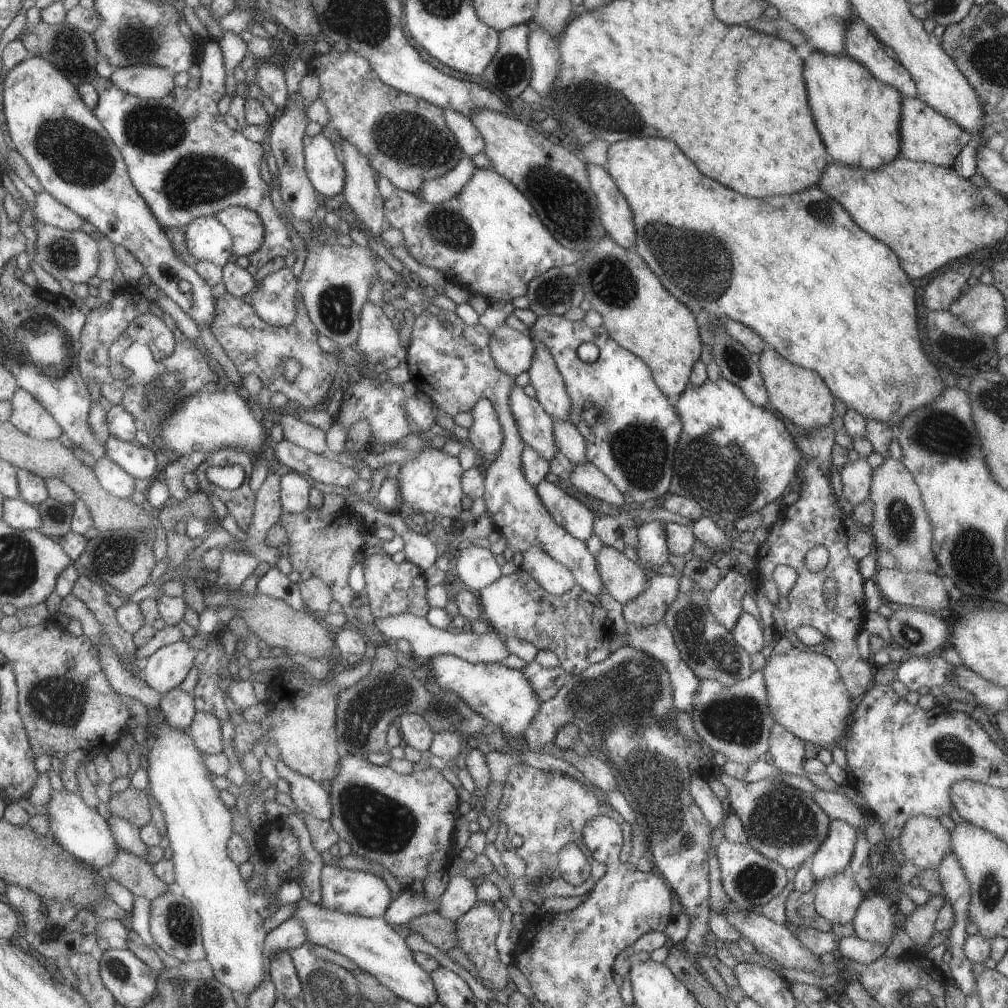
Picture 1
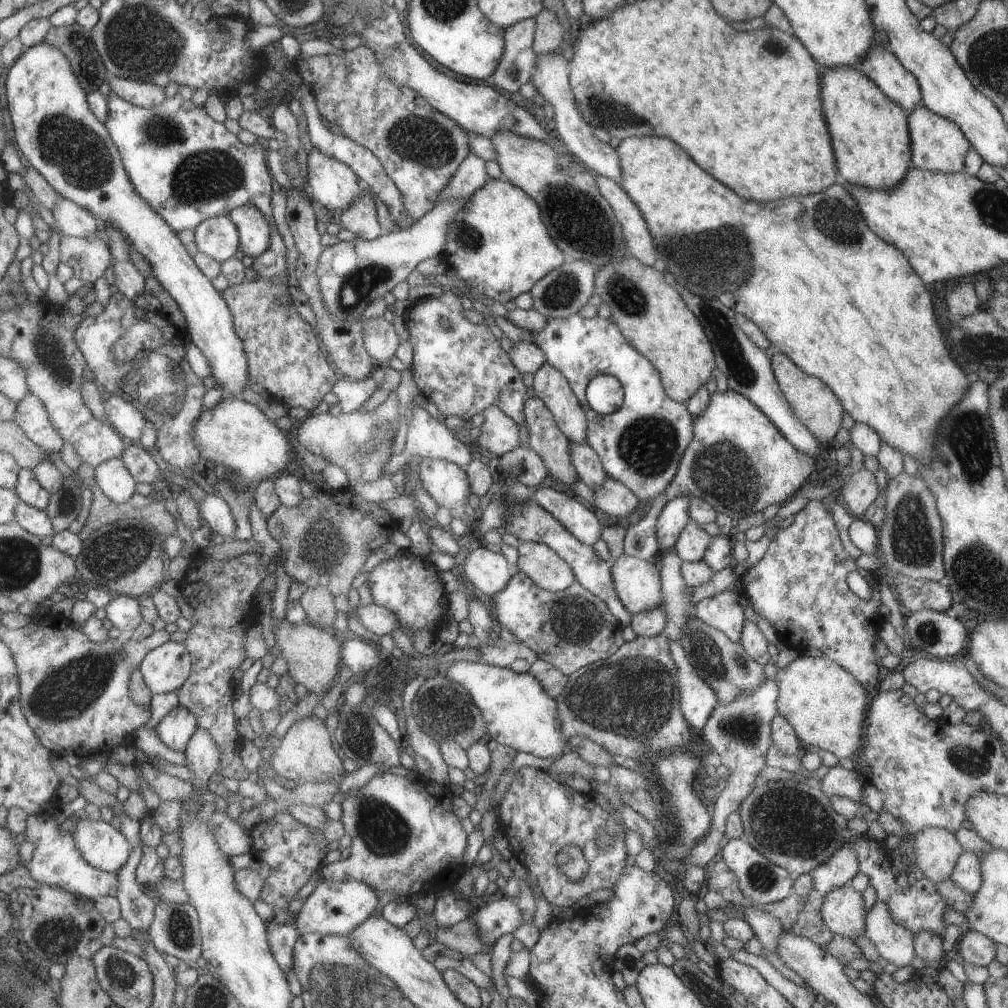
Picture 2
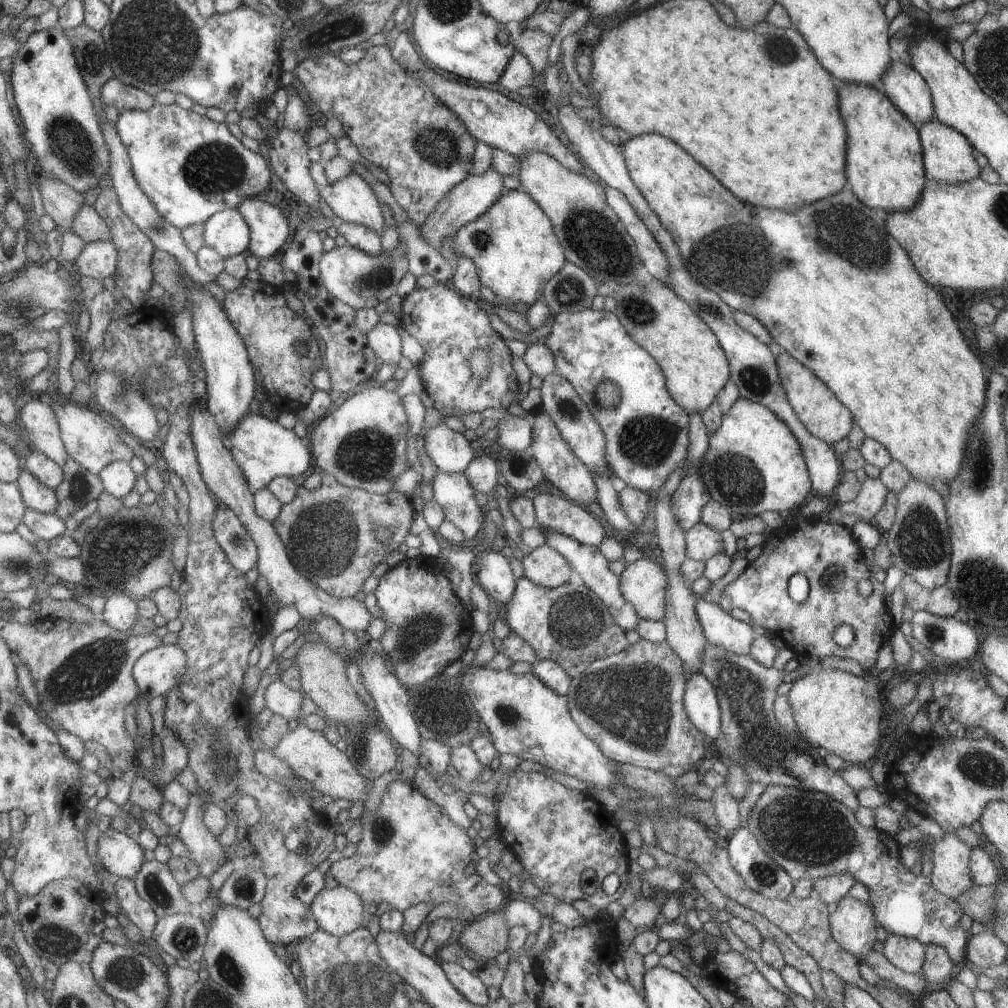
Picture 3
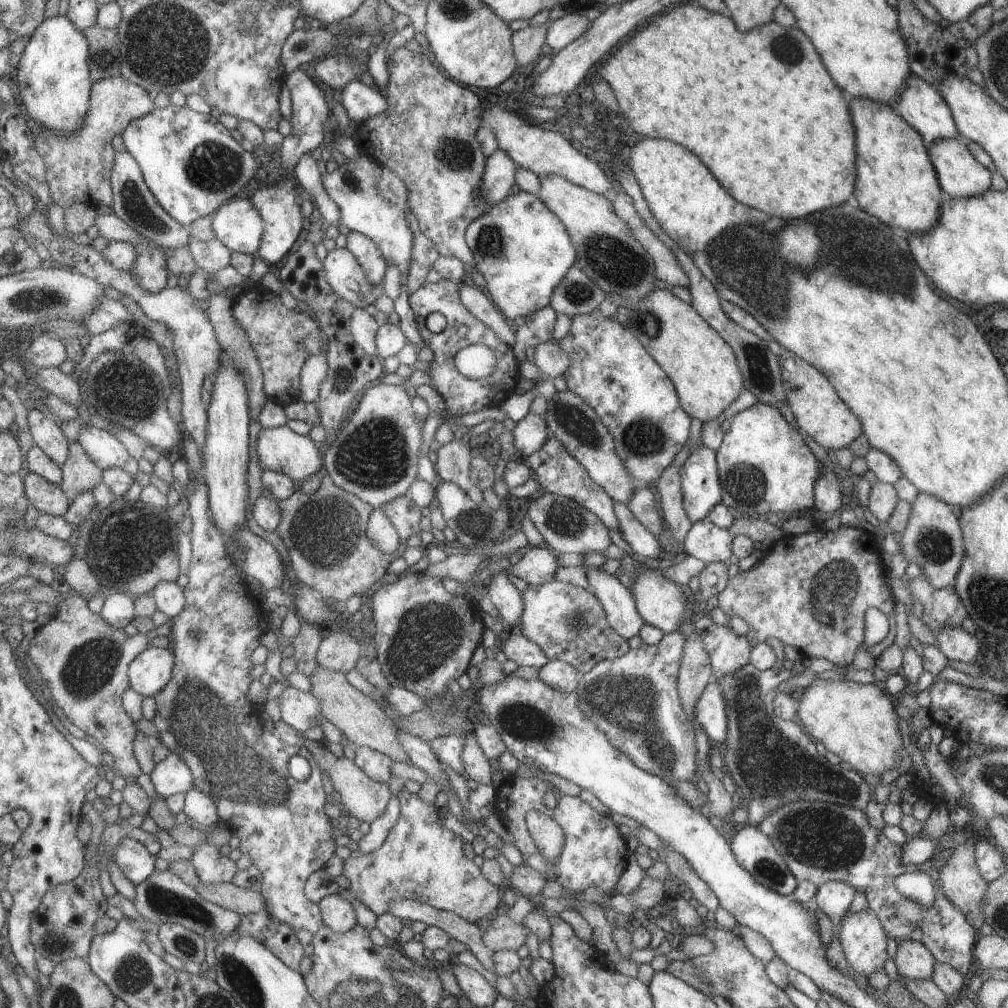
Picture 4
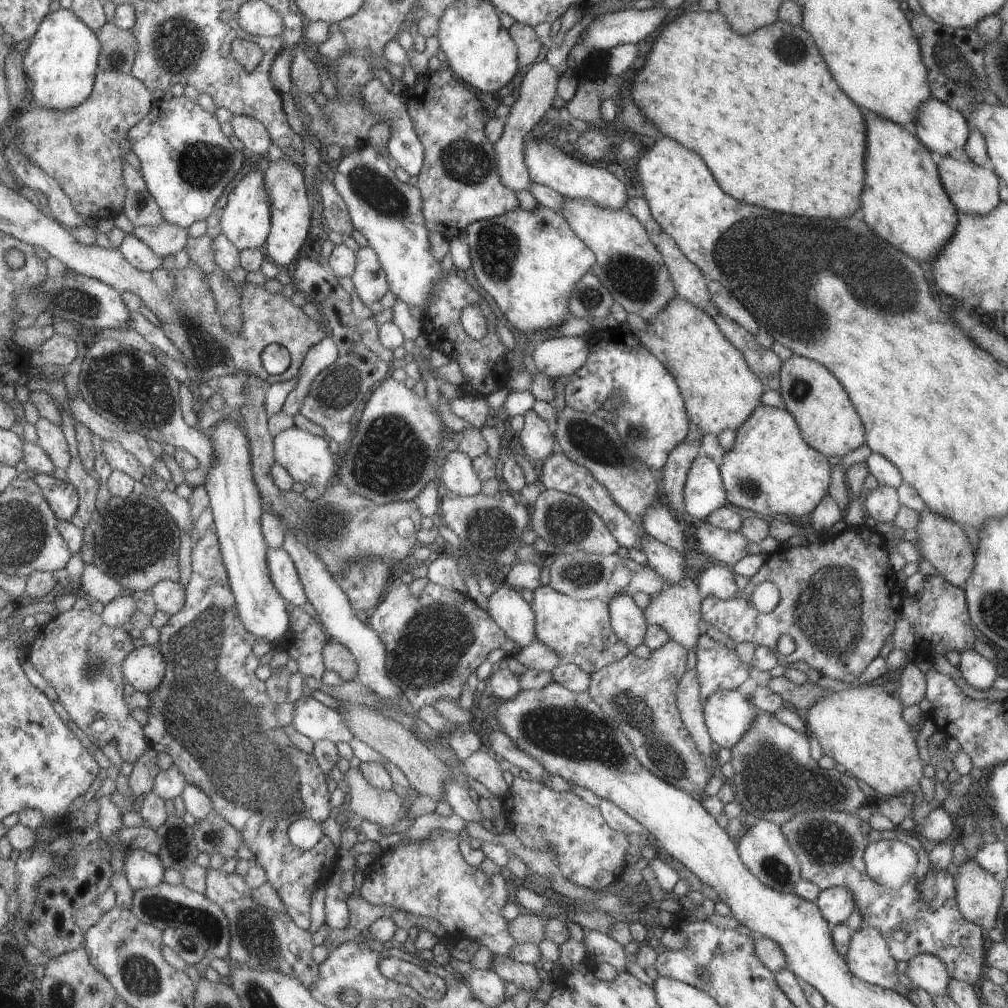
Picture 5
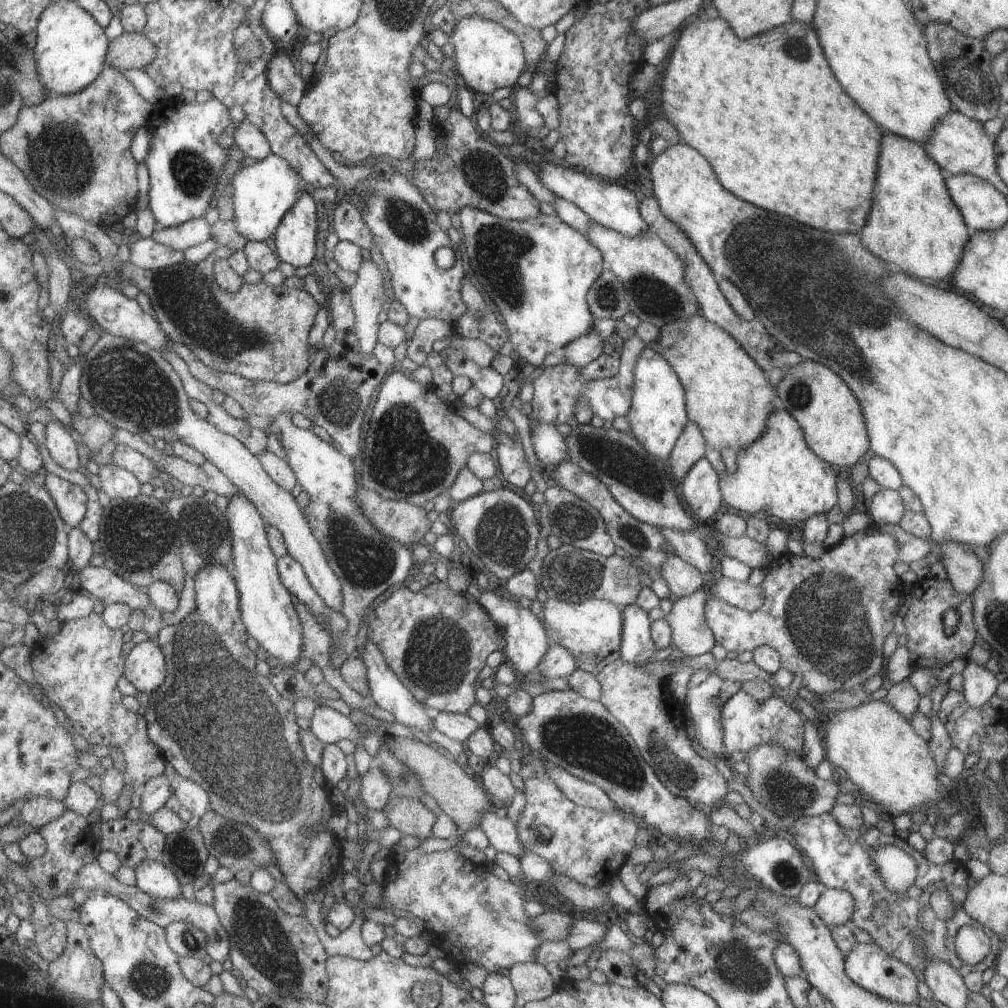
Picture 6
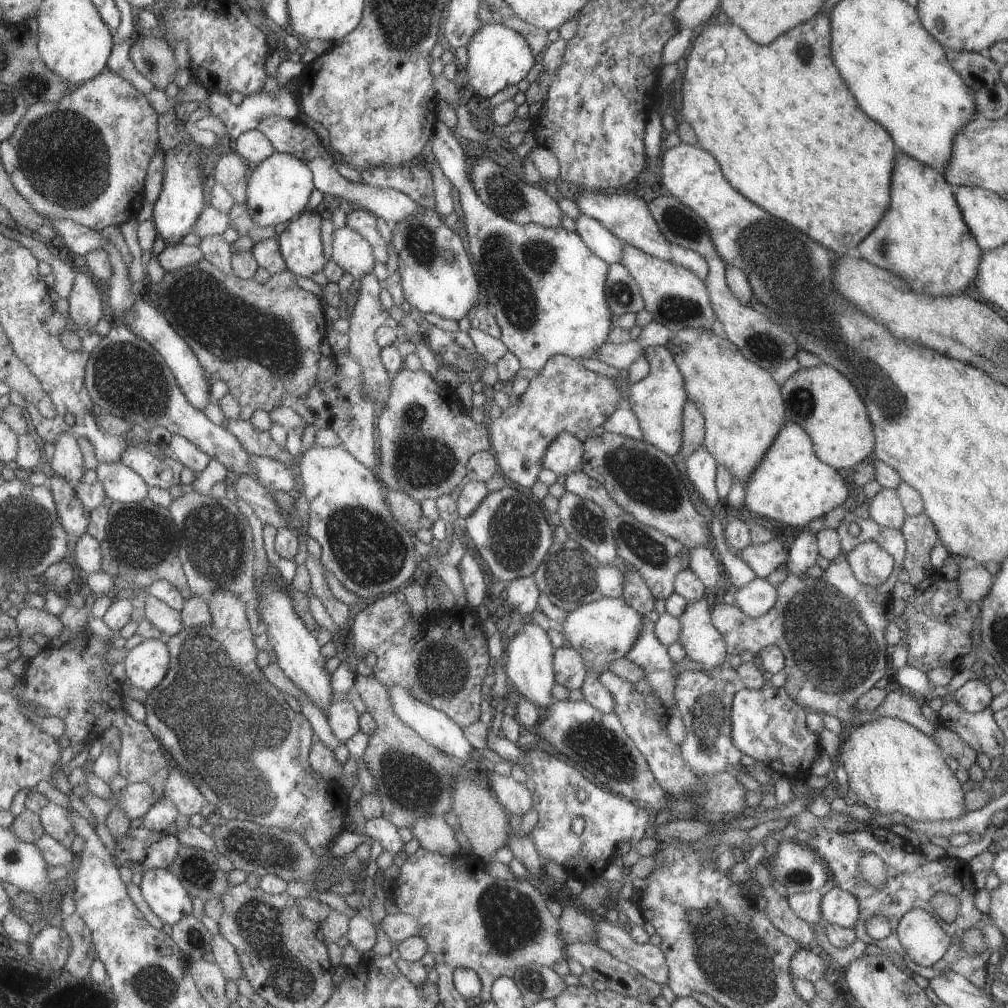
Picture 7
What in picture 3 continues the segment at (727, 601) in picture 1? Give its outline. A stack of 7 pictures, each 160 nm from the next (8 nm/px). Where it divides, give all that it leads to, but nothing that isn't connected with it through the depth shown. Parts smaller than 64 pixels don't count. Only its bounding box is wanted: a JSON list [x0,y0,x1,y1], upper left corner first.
[694,598,755,654]

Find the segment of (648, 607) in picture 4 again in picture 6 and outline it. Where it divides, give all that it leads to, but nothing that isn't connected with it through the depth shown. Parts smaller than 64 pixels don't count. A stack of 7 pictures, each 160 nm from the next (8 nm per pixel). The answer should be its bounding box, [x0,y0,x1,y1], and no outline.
[665,586,714,657]

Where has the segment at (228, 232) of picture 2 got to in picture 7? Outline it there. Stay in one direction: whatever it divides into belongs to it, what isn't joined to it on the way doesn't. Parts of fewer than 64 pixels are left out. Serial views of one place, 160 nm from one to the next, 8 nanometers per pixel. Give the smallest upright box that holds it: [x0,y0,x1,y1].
[243,152,313,229]

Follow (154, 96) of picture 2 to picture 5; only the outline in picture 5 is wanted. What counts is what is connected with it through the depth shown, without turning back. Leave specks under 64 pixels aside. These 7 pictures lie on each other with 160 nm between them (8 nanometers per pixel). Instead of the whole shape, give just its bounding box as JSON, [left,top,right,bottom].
[13,71,156,220]

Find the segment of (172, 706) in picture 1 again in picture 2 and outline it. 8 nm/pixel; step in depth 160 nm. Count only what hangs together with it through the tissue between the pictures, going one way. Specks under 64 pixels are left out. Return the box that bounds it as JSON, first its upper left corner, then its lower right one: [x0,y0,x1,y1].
[154,705,196,752]

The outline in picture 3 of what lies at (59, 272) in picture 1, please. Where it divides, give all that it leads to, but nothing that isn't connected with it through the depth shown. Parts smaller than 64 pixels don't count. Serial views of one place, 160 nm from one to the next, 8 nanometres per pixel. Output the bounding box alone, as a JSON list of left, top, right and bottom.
[74,241,117,281]

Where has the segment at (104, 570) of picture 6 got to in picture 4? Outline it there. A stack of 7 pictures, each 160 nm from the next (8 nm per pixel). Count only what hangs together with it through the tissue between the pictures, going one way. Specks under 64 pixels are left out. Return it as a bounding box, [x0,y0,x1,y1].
[62,557,102,600]

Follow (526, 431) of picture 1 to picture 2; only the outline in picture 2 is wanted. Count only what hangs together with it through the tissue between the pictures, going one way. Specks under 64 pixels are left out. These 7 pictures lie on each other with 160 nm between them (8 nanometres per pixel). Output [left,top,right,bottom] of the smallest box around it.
[523,397,578,486]

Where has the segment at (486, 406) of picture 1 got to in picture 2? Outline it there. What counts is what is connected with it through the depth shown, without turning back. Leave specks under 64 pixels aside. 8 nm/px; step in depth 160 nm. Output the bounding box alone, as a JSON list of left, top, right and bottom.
[477,406,521,457]

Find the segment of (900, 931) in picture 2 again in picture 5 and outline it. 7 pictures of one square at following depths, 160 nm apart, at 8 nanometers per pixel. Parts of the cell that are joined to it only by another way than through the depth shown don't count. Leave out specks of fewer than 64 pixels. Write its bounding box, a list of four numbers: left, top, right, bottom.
[904,953,947,995]

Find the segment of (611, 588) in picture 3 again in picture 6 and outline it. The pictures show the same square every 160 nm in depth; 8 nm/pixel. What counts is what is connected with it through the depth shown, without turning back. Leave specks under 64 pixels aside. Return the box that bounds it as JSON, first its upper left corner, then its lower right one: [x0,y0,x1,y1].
[620,603,657,665]

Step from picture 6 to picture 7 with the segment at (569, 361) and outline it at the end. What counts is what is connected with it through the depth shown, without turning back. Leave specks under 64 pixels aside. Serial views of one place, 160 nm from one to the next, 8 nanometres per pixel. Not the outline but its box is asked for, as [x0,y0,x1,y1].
[594,339,644,373]

